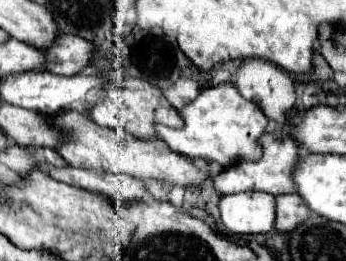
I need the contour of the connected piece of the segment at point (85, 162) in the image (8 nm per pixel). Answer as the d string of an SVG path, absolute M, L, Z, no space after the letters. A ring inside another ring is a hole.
M68 112L68 114L62 114L58 118L52 120L52 124L56 124L58 128L62 128L68 138L66 138L66 144L62 144L60 148L56 148L62 158L70 164L70 166L78 166L78 168L92 168L94 172L106 172L106 174L130 174L142 182L145 183L147 192L155 199L168 202L164 200L164 184L162 182L172 182L172 184L178 184L178 186L200 186L206 178L210 178L210 172L208 172L208 162L206 160L192 160L192 158L186 158L186 156L180 156L178 152L172 152L168 148L168 144L164 144L164 140L150 140L150 142L144 142L144 140L138 140L126 132L120 132L120 130L114 130L114 128L104 128L104 126L98 126L92 118L88 118L86 114L80 114L80 112Z

